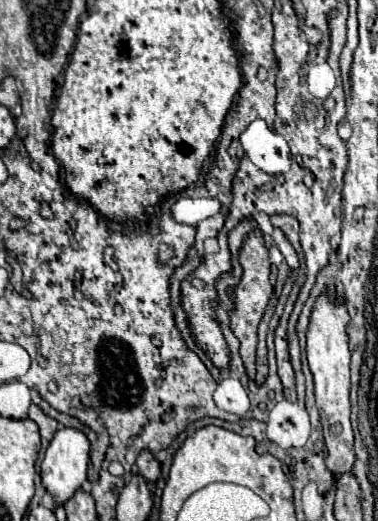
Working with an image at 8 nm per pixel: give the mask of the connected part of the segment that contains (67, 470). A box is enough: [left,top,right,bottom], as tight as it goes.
[40,427,90,503]

